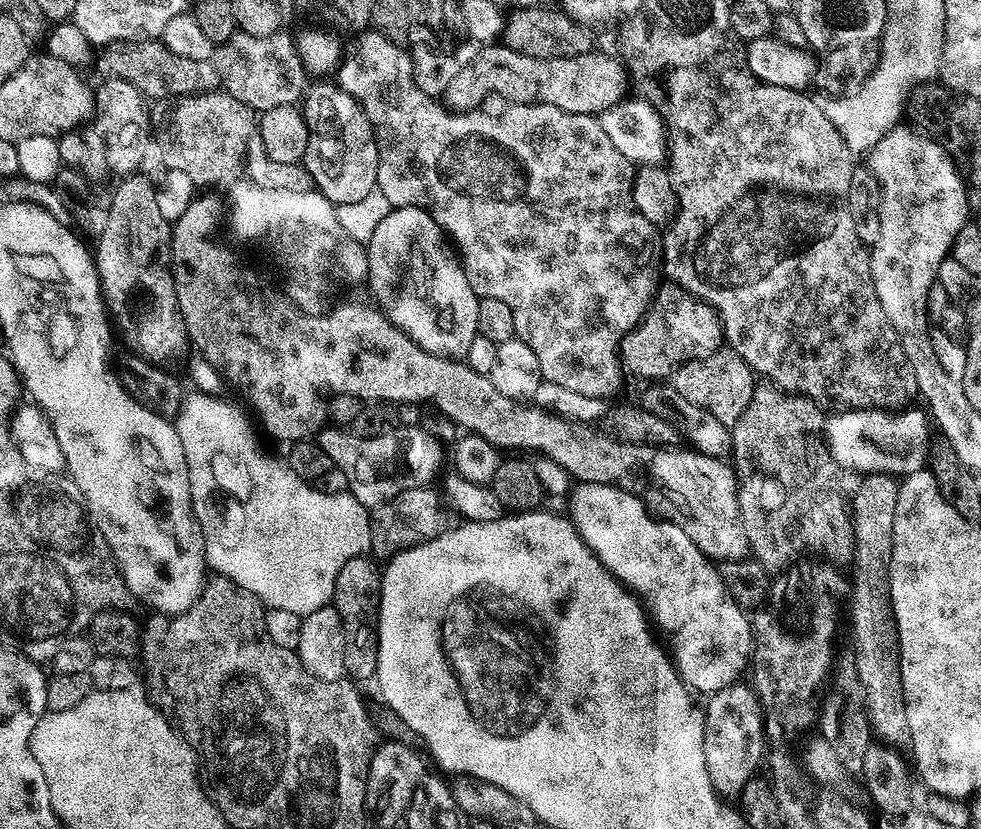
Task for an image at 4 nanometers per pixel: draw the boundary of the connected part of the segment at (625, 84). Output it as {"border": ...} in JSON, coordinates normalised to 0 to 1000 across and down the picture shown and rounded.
{"border":[[[493,55],[489,64],[481,74],[470,76],[467,89],[463,89],[459,104],[455,104],[451,117],[452,124],[462,135],[479,135],[488,131],[489,124],[495,118],[495,113],[512,113],[512,118],[523,125],[556,125],[557,128],[569,128],[578,135],[589,138],[611,138],[616,131],[631,125],[637,119],[641,110],[642,98],[639,86],[627,66],[620,63],[594,63],[584,68],[566,68],[565,70],[544,70],[536,65],[528,65],[524,60],[513,55]]]}

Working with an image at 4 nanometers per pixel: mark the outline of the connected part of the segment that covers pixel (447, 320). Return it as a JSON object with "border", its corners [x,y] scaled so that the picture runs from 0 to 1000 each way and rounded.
{"border":[[[401,251],[400,255],[393,258],[393,263],[389,263],[389,268],[385,268],[385,273],[381,276],[381,282],[375,288],[373,303],[375,305],[375,335],[373,343],[374,346],[379,346],[379,352],[383,356],[384,362],[382,362],[382,366],[385,368],[387,375],[396,382],[396,387],[406,398],[413,400],[427,420],[434,422],[442,429],[453,429],[456,432],[476,431],[479,415],[487,402],[487,369],[489,368],[489,358],[483,355],[483,350],[479,350],[479,340],[475,340],[475,331],[469,318],[468,308],[463,303],[462,296],[455,288],[455,281],[449,276],[446,268],[442,268],[440,259],[429,251]]]}

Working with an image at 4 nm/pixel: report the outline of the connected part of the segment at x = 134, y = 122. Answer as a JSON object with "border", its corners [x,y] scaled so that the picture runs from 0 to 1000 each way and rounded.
{"border":[[[114,92],[97,107],[98,135],[102,140],[101,158],[104,160],[108,176],[108,195],[110,206],[118,215],[125,215],[144,206],[143,197],[153,179],[153,159],[151,164],[151,130],[148,117],[144,116],[133,99]]]}

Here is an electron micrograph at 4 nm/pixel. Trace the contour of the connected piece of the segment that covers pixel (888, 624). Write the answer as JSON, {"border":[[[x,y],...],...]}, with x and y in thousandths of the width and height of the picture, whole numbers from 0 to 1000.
{"border":[[[890,569],[882,573],[881,579],[866,598],[869,638],[873,657],[866,682],[869,704],[867,724],[872,727],[873,786],[877,815],[884,831],[884,860],[889,887],[896,896],[914,905],[926,905],[930,901],[928,890],[928,870],[924,862],[924,847],[919,832],[919,808],[917,807],[917,776],[913,768],[913,748],[909,744],[909,723],[905,719],[905,689],[909,677],[909,645],[911,644],[911,610],[915,606],[917,584],[912,573]]]}

